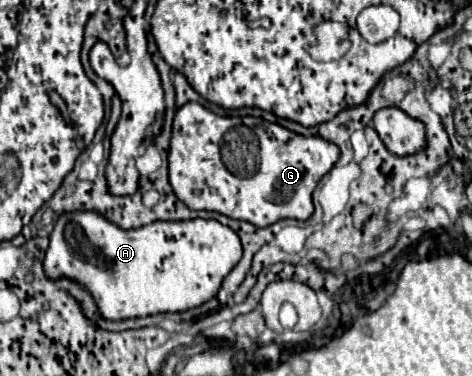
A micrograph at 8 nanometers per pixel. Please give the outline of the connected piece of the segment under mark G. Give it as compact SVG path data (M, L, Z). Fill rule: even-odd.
M187 102L173 120L173 138L169 152L169 180L191 210L213 210L255 226L269 226L283 218L307 220L313 214L311 194L317 182L333 168L339 148L319 136L299 136L279 124L263 118L223 118L197 102ZM237 124L249 126L259 138L259 168L251 176L235 176L221 162L219 142L223 134Z

